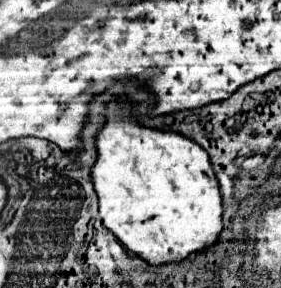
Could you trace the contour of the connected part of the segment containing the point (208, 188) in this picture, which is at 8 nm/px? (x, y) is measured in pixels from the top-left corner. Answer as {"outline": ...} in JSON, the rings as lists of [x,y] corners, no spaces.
{"outline":[[[113,97],[105,103],[105,123],[95,135],[97,159],[91,165],[91,181],[99,197],[99,217],[129,251],[145,261],[153,265],[181,261],[191,253],[213,245],[223,229],[219,183],[205,149],[179,133],[167,133],[141,125],[135,111],[137,105],[127,97]]]}

